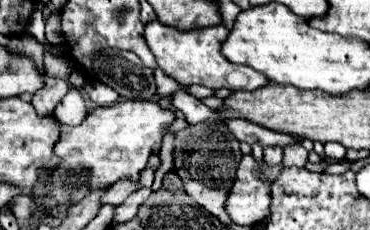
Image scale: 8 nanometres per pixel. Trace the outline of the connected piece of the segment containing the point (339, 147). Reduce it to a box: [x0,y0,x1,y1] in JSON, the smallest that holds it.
[325,142,347,160]

